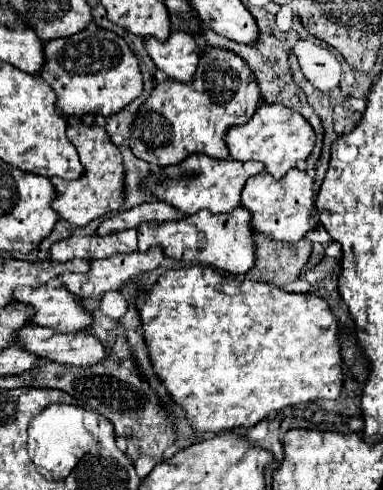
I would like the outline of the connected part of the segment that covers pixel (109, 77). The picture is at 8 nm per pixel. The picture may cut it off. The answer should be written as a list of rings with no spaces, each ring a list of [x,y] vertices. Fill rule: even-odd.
[[[95,21],[81,33],[65,37],[65,39],[53,39],[45,45],[45,65],[39,73],[39,77],[55,91],[57,95],[57,109],[61,115],[81,117],[81,115],[113,115],[127,107],[133,99],[137,99],[143,93],[143,77],[137,63],[137,57],[133,55],[131,47],[125,43],[123,37],[119,37],[113,31],[101,29]]]

